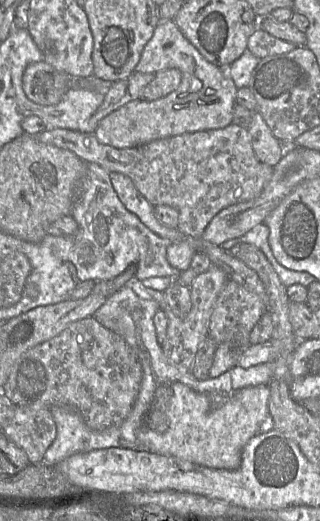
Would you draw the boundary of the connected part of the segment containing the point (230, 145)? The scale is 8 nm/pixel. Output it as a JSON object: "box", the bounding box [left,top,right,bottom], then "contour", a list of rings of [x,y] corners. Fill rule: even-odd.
{"box":[35,123,273,238],"contour":[[[234,123],[222,129],[185,133],[123,149],[102,144],[94,133],[69,129],[45,130],[35,137],[45,144],[73,152],[86,163],[97,163],[108,173],[118,172],[128,176],[153,207],[167,205],[177,209],[178,229],[195,238],[201,237],[210,221],[222,209],[257,197],[273,174],[273,167],[262,163],[256,157],[248,129]]]}

